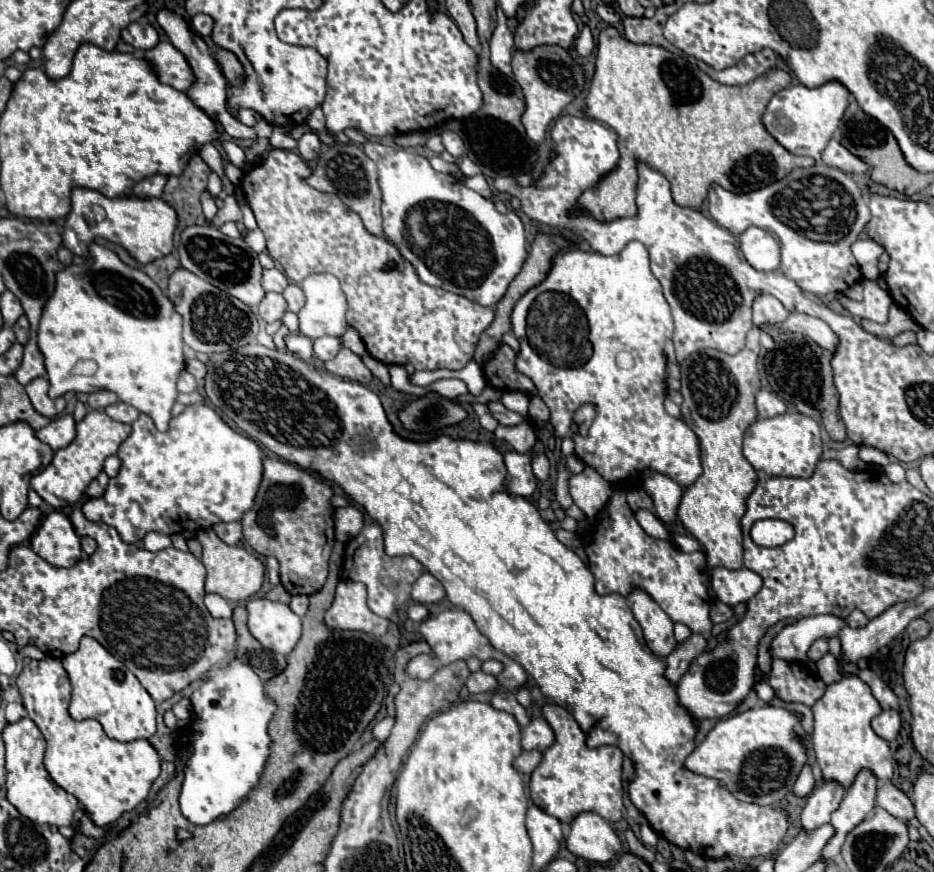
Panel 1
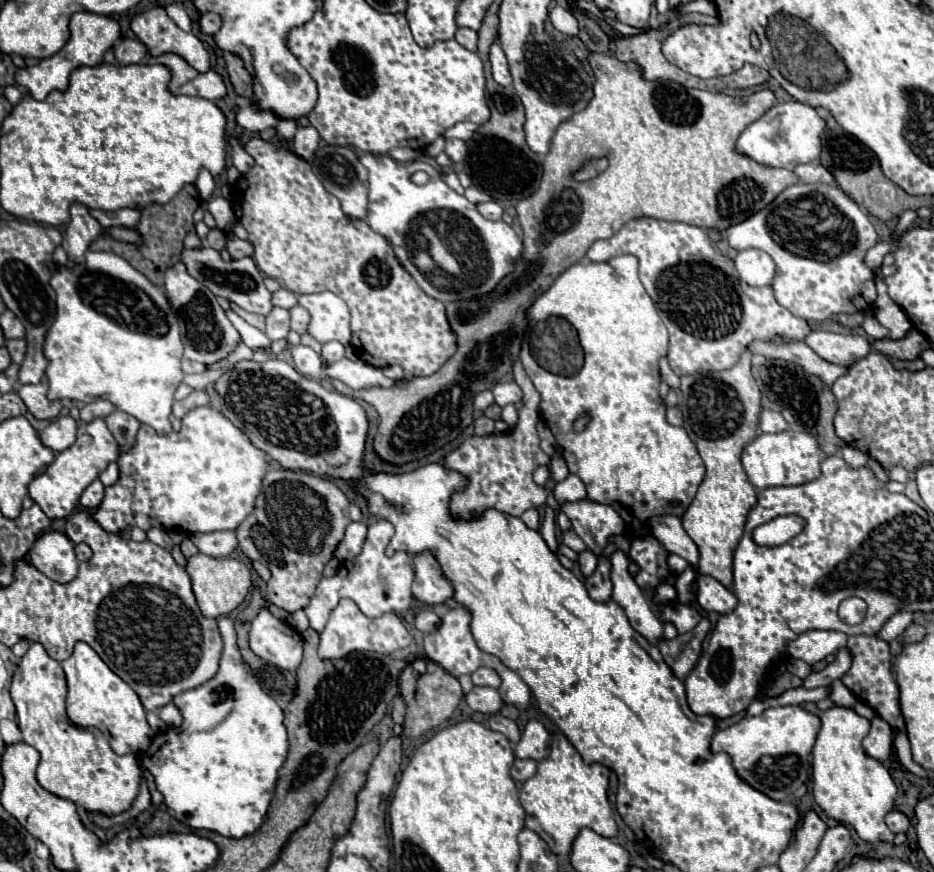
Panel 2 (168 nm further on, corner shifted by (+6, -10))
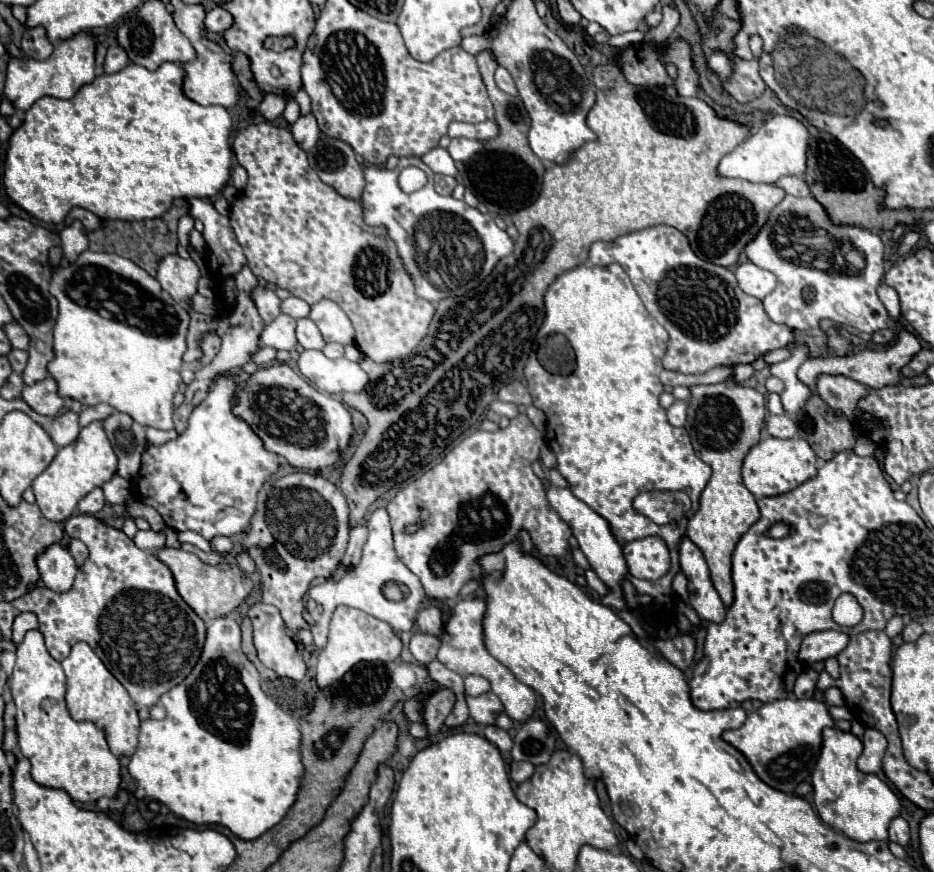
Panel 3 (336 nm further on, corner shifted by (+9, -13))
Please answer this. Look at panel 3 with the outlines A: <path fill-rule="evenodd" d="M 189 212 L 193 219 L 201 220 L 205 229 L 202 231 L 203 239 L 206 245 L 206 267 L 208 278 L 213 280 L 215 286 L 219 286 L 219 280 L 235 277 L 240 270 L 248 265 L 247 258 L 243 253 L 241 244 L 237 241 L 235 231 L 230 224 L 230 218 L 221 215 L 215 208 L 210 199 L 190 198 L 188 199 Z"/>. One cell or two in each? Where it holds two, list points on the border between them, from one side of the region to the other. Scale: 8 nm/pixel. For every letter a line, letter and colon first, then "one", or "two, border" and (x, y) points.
A: one

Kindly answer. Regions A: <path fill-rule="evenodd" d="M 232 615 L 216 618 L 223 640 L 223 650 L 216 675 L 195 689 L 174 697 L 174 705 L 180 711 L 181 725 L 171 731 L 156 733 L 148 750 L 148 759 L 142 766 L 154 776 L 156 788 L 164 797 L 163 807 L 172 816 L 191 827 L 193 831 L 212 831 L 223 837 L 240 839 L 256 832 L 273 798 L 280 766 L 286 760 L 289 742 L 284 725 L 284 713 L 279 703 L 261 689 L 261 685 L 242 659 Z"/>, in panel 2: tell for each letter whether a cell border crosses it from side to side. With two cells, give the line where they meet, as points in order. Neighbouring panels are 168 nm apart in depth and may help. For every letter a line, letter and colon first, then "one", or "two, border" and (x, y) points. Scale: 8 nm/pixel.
A: one

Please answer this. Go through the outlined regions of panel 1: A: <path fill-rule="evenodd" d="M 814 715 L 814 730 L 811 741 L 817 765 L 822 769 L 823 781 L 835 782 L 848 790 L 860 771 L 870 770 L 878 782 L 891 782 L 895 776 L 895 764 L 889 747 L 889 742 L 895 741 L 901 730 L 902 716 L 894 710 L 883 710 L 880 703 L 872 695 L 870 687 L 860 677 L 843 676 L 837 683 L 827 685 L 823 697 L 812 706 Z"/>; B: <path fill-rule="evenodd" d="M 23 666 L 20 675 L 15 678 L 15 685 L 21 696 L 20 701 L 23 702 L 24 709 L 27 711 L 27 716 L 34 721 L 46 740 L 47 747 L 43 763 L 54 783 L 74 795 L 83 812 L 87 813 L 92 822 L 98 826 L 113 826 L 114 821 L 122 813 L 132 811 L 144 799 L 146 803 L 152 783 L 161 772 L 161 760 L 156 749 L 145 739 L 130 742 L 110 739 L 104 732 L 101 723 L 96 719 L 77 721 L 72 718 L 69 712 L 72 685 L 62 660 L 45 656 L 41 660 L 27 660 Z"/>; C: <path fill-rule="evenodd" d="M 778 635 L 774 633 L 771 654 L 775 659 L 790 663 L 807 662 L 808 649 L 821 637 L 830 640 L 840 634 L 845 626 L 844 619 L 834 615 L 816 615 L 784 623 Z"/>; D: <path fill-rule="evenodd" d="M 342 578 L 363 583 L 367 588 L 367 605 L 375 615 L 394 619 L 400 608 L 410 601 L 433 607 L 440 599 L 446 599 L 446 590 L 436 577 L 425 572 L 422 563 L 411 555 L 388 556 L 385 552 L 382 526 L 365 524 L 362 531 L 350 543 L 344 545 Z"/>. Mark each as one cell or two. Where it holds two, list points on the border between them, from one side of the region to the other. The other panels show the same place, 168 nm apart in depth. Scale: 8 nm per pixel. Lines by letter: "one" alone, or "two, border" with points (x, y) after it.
A: two, border (882, 710), (871, 720), (870, 725), (880, 737), (888, 742)
B: one
C: one
D: two, border (424, 572), (411, 586), (411, 600)

